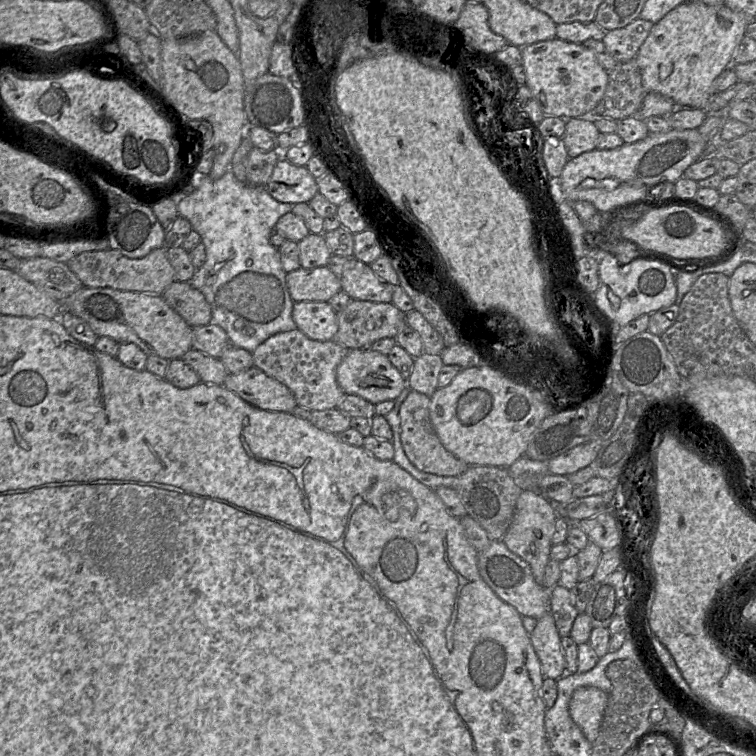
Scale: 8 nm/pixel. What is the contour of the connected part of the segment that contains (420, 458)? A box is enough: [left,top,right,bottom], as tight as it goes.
[400,390,469,476]

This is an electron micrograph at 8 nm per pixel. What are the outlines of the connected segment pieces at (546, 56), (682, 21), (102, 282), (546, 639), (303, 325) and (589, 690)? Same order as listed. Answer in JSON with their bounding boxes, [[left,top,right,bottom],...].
[[519,38,608,119],[635,1,750,108],[66,247,176,295],[530,612,566,680],[292,302,338,341],[569,686,608,743]]

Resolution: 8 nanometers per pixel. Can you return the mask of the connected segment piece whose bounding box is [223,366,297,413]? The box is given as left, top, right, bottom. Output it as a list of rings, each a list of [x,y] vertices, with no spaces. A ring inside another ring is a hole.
[[[255,366],[229,374],[223,386],[262,410],[291,413],[297,406],[294,395],[284,384]]]

